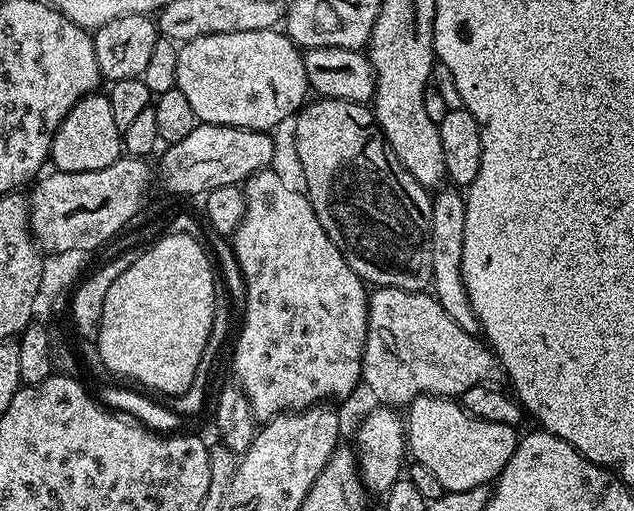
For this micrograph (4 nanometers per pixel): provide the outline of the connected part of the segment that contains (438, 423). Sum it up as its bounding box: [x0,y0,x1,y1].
[404,397,520,493]

